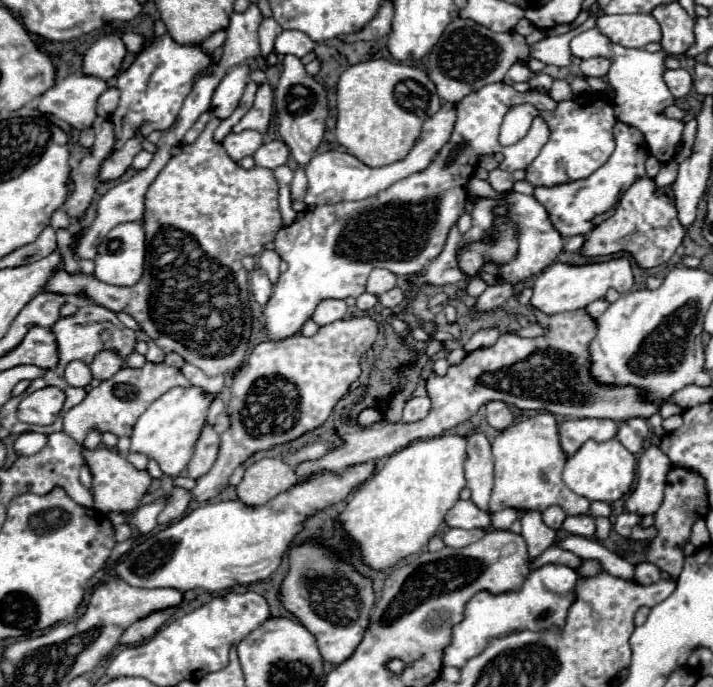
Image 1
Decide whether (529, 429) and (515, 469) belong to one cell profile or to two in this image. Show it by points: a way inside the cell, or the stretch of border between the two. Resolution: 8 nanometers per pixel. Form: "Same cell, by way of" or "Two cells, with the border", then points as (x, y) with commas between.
Same cell, by way of (521, 450)

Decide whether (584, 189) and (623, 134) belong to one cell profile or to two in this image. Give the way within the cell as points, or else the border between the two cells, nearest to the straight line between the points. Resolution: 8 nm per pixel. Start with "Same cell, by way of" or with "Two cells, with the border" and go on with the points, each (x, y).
Same cell, by way of (603, 192)

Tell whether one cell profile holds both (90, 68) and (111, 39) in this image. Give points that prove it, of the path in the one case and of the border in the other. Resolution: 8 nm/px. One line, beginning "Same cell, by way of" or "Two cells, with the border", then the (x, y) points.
Same cell, by way of (90, 66)

